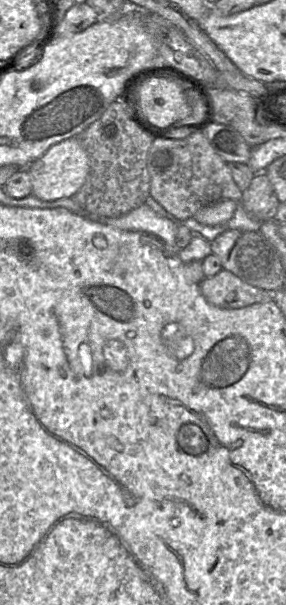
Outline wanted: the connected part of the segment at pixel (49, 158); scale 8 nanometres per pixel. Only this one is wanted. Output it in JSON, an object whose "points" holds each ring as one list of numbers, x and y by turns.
{"points":[[74,138,65,139,51,146,41,157,26,168,32,181,31,195,42,201,70,198,85,183,89,173,89,158,80,142]]}

